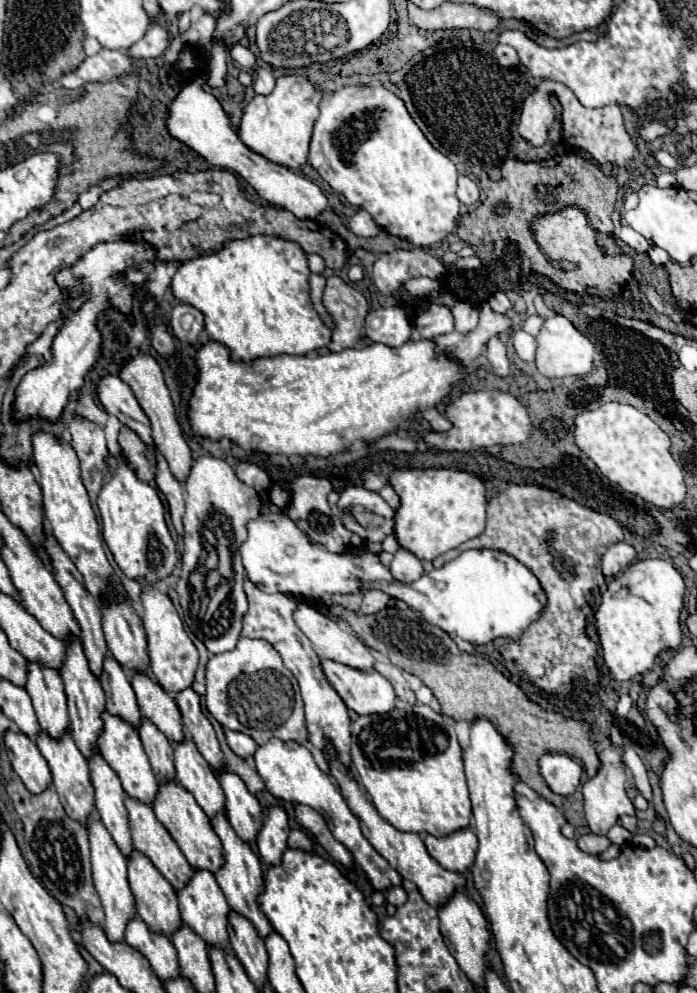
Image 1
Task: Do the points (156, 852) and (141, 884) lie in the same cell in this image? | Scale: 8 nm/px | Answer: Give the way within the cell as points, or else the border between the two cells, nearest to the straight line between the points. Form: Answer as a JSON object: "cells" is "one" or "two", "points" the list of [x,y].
{"cells":"two","points":[[135,850],[148,857],[152,865],[162,873],[166,881],[177,892]]}

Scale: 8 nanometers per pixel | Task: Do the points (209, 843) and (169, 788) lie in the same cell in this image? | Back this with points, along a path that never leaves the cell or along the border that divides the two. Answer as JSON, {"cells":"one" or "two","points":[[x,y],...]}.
{"cells":"one","points":[[193,829]]}

